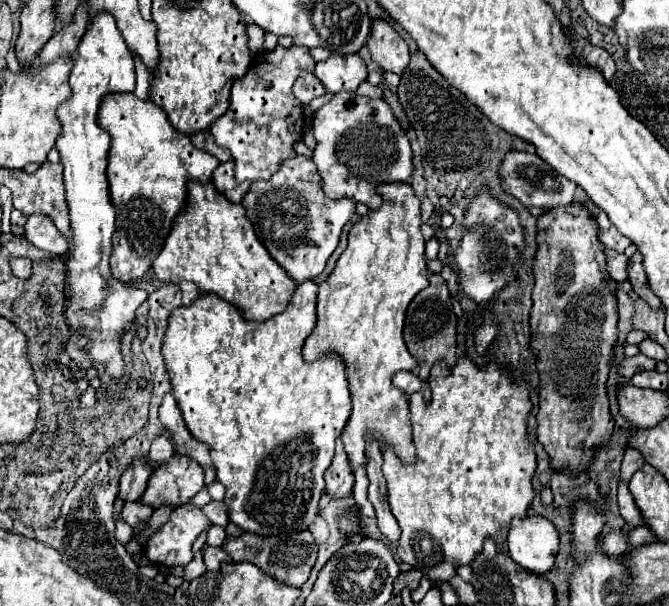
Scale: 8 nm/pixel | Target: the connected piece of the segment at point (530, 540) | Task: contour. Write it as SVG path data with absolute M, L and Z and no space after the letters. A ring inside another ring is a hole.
M542 515L512 519L508 529L508 555L528 571L544 575L558 555L558 529Z

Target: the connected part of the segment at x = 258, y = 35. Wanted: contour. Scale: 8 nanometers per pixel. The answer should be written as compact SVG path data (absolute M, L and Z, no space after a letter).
M248 25L248 45L252 49L252 55L256 55L254 51L260 51L264 43L264 29L256 27L256 25Z

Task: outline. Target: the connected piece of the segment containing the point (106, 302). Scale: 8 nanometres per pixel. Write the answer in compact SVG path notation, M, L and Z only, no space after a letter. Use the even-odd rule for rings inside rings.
M100 11L94 15L94 19L90 19L84 39L76 49L74 67L70 71L68 83L72 95L56 111L56 117L62 125L60 137L56 139L56 149L64 165L66 201L70 207L70 223L74 231L74 241L68 249L70 261L66 263L70 299L64 315L70 331L92 337L84 347L88 357L92 357L94 363L102 363L114 379L120 379L124 373L124 361L120 355L120 333L126 323L132 323L136 319L134 313L146 301L148 293L144 289L130 287L112 279L108 267L116 213L112 209L110 193L106 189L110 137L104 135L102 127L98 127L98 105L104 95L128 93L134 91L136 85L132 55L110 13Z

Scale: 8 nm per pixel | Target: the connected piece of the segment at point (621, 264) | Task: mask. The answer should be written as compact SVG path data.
M606 249L606 271L608 275L614 279L614 281L624 281L628 277L626 273L626 263L628 263L628 257L624 253L616 253L612 249Z

